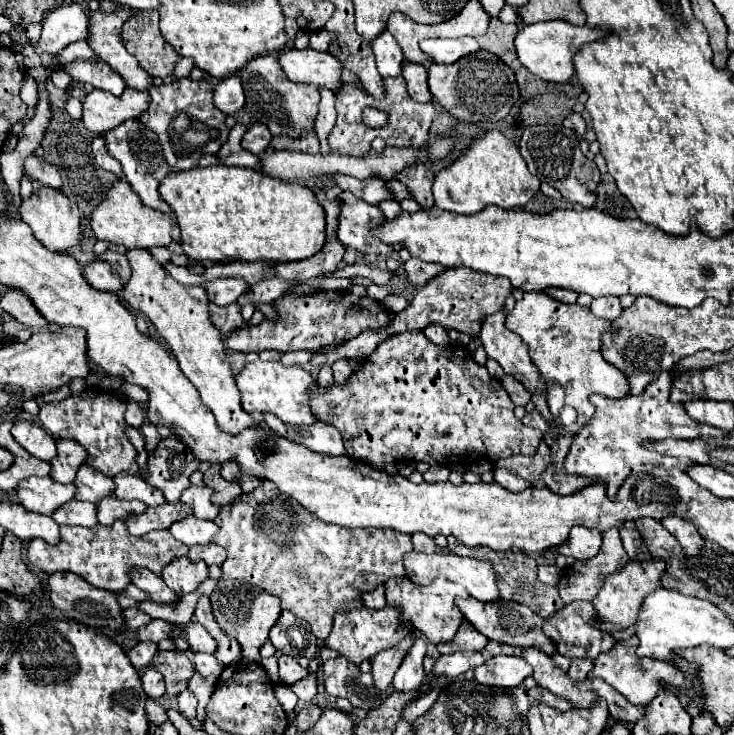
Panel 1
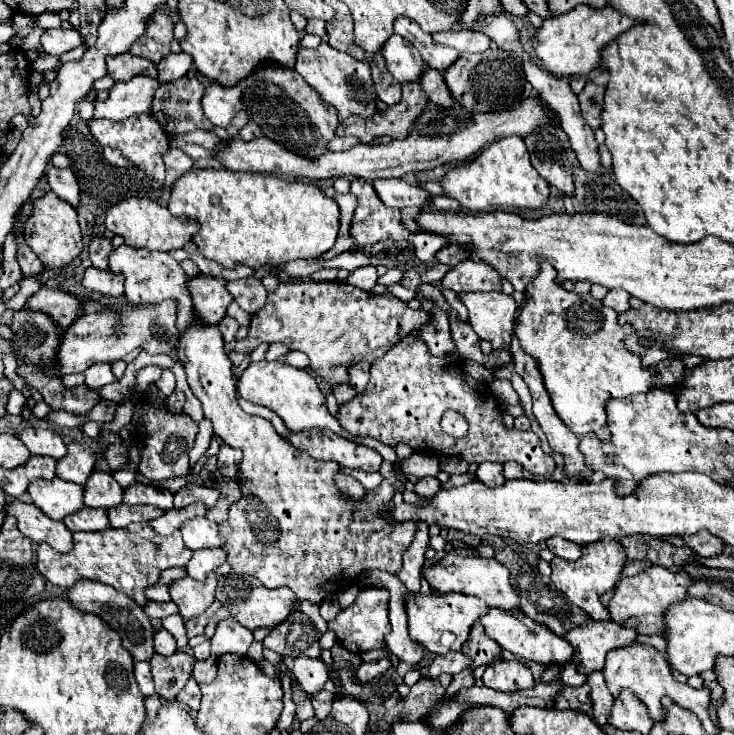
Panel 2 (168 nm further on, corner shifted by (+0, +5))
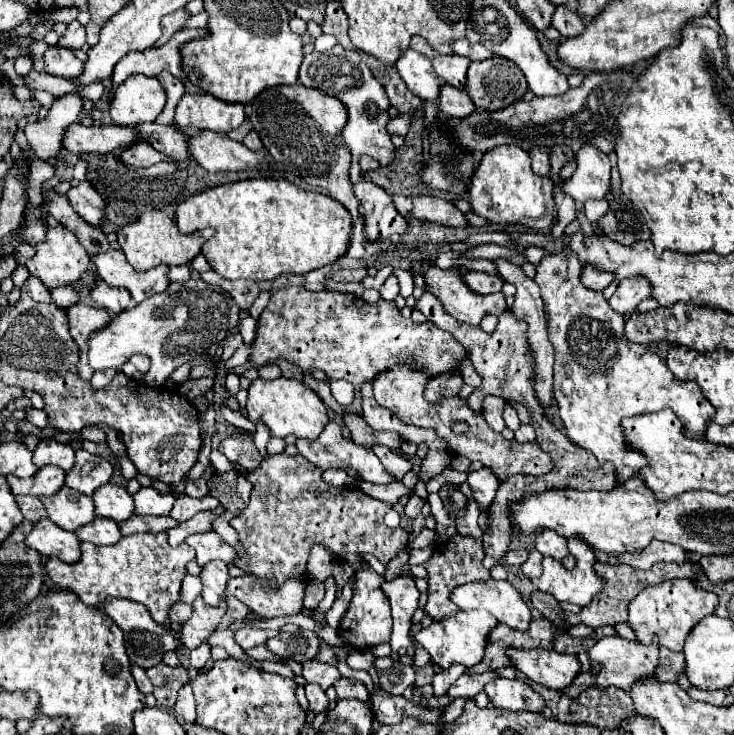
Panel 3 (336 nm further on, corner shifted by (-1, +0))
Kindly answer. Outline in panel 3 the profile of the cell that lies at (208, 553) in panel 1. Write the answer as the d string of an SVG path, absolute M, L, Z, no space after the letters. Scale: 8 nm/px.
M213 561L213 563L207 563L201 569L201 581L205 583L201 597L205 599L207 605L213 605L213 607L219 605L219 597L225 595L227 579L229 579L229 575L227 575L227 563Z

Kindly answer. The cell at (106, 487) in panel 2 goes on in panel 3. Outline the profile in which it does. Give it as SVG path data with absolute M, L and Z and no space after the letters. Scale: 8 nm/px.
M107 483L105 487L99 487L91 495L91 499L95 503L95 515L99 517L107 517L121 523L129 515L133 515L133 499L121 485Z

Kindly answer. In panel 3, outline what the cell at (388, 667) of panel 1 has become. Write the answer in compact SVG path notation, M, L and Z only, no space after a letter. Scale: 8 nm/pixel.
M337 679L337 683L333 683L337 697L339 699L359 699L359 701L369 701L369 691L365 687L365 683L355 681L355 679Z

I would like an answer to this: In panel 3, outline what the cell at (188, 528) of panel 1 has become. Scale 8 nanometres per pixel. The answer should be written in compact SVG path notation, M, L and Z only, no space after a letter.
M215 531L191 535L185 543L195 549L199 565L205 565L205 563L209 563L213 559L221 559L225 563L231 563L231 559L237 555L235 549L229 543L225 543L221 539L221 535L217 535Z

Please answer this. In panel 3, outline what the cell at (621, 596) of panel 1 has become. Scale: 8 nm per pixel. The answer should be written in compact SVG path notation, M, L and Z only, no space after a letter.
M667 579L655 587L645 587L631 603L629 603L629 627L635 631L641 643L651 643L653 639L671 651L681 651L685 637L693 629L697 621L705 615L713 613L717 605L717 595L705 589L697 589L691 579Z

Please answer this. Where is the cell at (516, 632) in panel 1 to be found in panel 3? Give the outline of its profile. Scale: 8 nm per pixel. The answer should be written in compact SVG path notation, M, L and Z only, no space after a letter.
M513 649L509 651L509 657L511 663L529 679L557 691L565 689L581 669L577 655L565 655L557 651Z

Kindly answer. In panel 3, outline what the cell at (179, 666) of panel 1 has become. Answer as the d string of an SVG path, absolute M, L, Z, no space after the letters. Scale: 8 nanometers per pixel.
M159 663L147 669L147 677L155 687L153 695L157 699L157 705L163 709L173 709L177 701L177 691L189 681L189 671L183 665L169 667L167 663Z

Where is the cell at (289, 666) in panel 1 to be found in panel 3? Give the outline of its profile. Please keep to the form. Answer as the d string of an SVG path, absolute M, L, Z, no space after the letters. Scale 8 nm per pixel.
M319 661L303 663L303 673L301 675L307 683L321 685L321 689L329 689L333 685L333 681L337 681L341 677L337 667L327 665L327 663L319 663Z

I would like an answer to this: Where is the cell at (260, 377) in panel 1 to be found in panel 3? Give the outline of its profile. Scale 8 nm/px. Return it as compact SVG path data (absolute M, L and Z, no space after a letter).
M253 379L249 385L249 397L247 397L247 415L251 421L263 421L275 437L285 437L285 435L295 435L295 437L305 437L305 439L317 439L323 427L329 423L327 417L327 407L321 401L321 397L305 387L305 383L297 379Z

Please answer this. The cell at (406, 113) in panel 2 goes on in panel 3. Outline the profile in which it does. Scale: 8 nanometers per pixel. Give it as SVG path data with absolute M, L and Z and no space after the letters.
M405 113L405 115L397 115L397 117L389 119L389 123L387 123L389 135L401 135L401 137L405 137L407 131L409 131L411 119L413 119L413 113Z

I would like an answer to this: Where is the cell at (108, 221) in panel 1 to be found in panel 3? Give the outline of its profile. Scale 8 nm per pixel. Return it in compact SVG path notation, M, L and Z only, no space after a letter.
M151 211L151 213L143 213L139 215L139 219L123 225L117 229L117 241L121 245L121 251L125 253L127 261L137 269L137 271L145 271L151 269L159 263L167 263L167 265L189 265L191 259L195 255L199 255L201 245L213 235L213 229L201 229L189 235L179 233L177 225L173 223L171 217L167 217L163 211Z

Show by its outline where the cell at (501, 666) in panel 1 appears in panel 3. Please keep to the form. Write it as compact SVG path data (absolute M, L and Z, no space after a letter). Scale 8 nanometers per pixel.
M497 677L485 685L485 693L495 707L507 711L541 711L545 707L545 699L521 679Z

